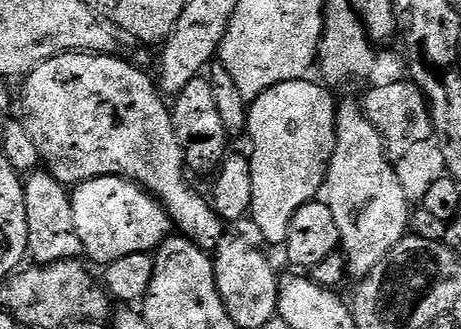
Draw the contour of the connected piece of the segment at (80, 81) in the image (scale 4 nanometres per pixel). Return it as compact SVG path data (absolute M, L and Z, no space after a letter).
M60 52L58 56L41 62L27 75L25 78L27 89L23 92L23 113L21 113L21 119L23 125L29 130L29 138L33 138L33 143L37 146L40 161L45 165L46 171L52 172L64 186L81 184L84 180L92 180L98 176L119 176L123 180L132 180L134 184L150 192L156 200L162 203L167 213L171 215L174 227L178 229L182 235L186 236L188 240L192 240L197 247L204 250L214 250L218 248L225 236L225 233L223 233L225 221L211 209L210 203L208 203L204 197L202 200L202 198L191 189L191 184L187 181L189 172L185 167L185 161L183 159L183 147L180 146L177 134L173 130L171 109L168 101L161 95L160 89L152 77L150 80L141 69L134 68L129 61L118 60L117 57L118 55L115 54L96 54L94 52Z

